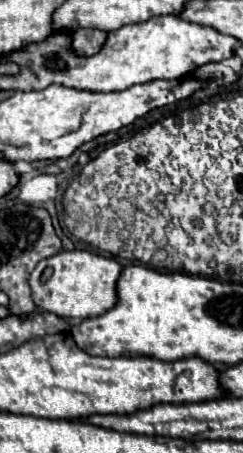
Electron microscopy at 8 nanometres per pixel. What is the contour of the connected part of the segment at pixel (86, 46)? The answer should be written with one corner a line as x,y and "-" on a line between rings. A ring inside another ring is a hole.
78,28
76,32
72,32
72,40
74,40
74,46
76,46
78,54
92,56
92,54
96,54
102,48
102,44
106,40
106,32

